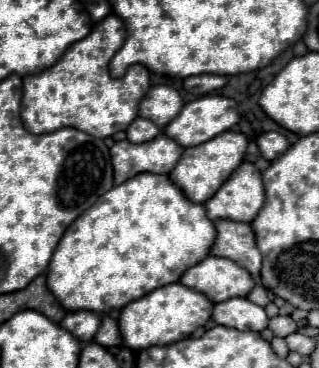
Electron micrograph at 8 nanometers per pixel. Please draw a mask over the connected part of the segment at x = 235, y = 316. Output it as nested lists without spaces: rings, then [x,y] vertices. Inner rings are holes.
[[[244,297],[216,303],[212,319],[218,325],[232,327],[238,331],[264,331],[268,327],[268,315],[264,307],[250,303]]]

